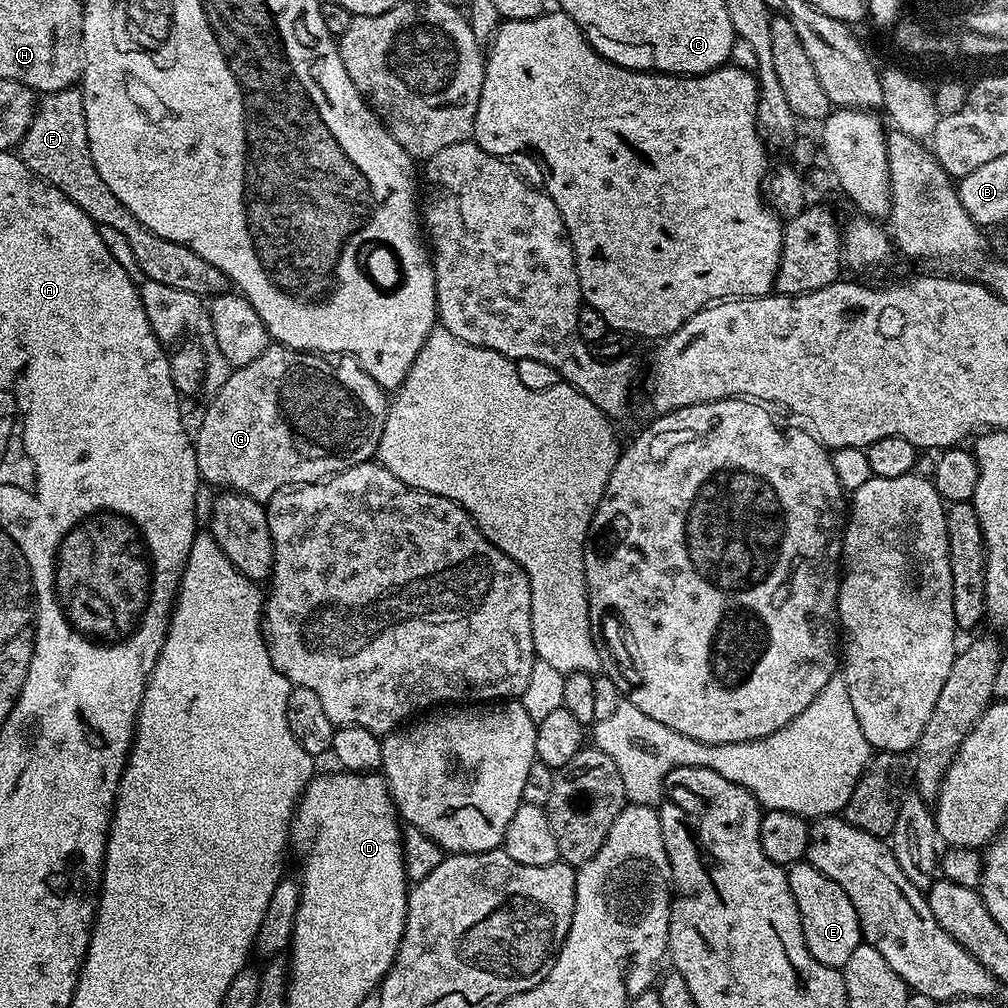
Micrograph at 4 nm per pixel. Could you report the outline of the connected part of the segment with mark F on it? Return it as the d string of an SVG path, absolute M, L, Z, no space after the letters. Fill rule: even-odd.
M79 87L63 88L39 97L36 113L18 145L18 155L35 176L41 176L50 186L62 190L62 194L66 194L66 198L70 198L70 202L74 202L74 206L85 212L96 225L111 226L121 232L134 249L145 280L163 282L165 286L174 286L201 298L215 298L229 291L230 281L218 266L210 266L210 262L194 254L194 250L170 242L142 226L142 222L118 202L110 186L102 182L102 174L98 174L98 166L94 166L94 158L90 158L84 94Z

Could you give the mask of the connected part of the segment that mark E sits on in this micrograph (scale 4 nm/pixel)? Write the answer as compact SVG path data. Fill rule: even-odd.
M807 862L793 864L787 869L787 873L790 894L794 894L794 902L798 906L798 914L802 918L802 934L806 938L806 946L810 950L810 954L814 954L814 958L818 958L818 962L822 962L822 966L843 969L844 964L850 962L850 954L854 954L854 950L862 942L860 919L854 910L854 902L850 902L850 898L846 898L846 890L842 890L842 886L838 886L838 882L826 878L826 874L822 874L822 870L818 870L813 864Z

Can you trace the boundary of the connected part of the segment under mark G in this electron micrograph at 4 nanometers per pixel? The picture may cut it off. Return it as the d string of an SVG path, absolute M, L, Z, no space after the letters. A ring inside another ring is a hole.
M275 342L269 343L268 348L262 350L262 354L258 354L258 358L254 358L254 362L235 369L230 374L230 378L226 378L226 386L222 386L222 390L214 393L209 400L212 401L209 402L208 409L205 410L204 417L201 418L196 432L194 428L194 447L201 481L205 485L213 484L216 490L241 492L242 495L261 502L271 500L275 492L282 492L285 488L302 484L317 484L320 480L327 480L328 477L334 476L350 466L369 463L375 457L376 447L382 438L380 420L386 422L390 403L385 389L380 388L378 382L374 382L374 378L370 378L370 374L366 374L360 361L355 360L353 356L345 356L338 352L327 354L295 352L293 348L287 348L286 345Z

